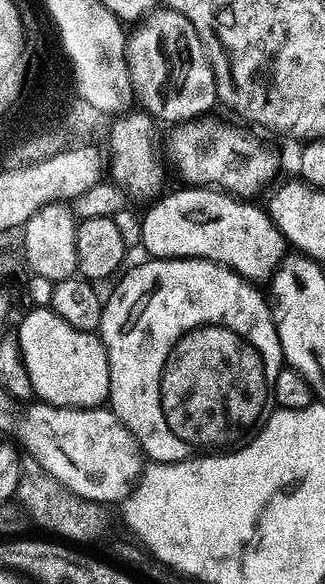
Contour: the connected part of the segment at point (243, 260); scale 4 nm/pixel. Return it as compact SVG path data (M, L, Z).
M184 188L188 190L176 190L173 194L165 193L163 196L157 197L151 203L152 206L144 214L144 223L140 226L140 238L144 241L144 246L149 251L147 252L153 258L207 258L210 262L216 262L228 269L237 272L240 277L249 280L257 280L256 278L264 278L264 280L271 279L272 275L276 273L278 267L283 263L286 257L286 239L279 226L273 222L272 217L269 216L267 209L263 205L255 206L255 201L241 200L239 197L233 196L219 188Z

